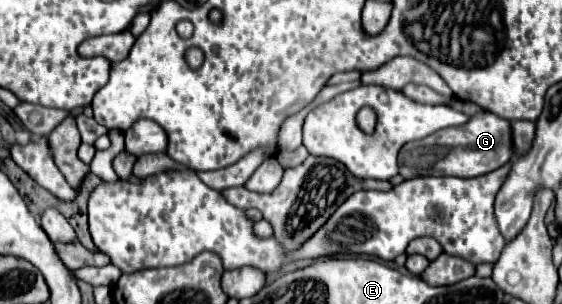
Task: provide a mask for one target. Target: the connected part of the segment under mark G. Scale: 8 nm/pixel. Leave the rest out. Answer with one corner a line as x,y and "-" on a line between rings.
492,112
474,114
466,124
440,130
424,140
408,142
398,154
400,174
404,178
416,176
458,176
474,178
492,172
494,168
504,166
514,156
512,142
512,124
506,118
500,118

